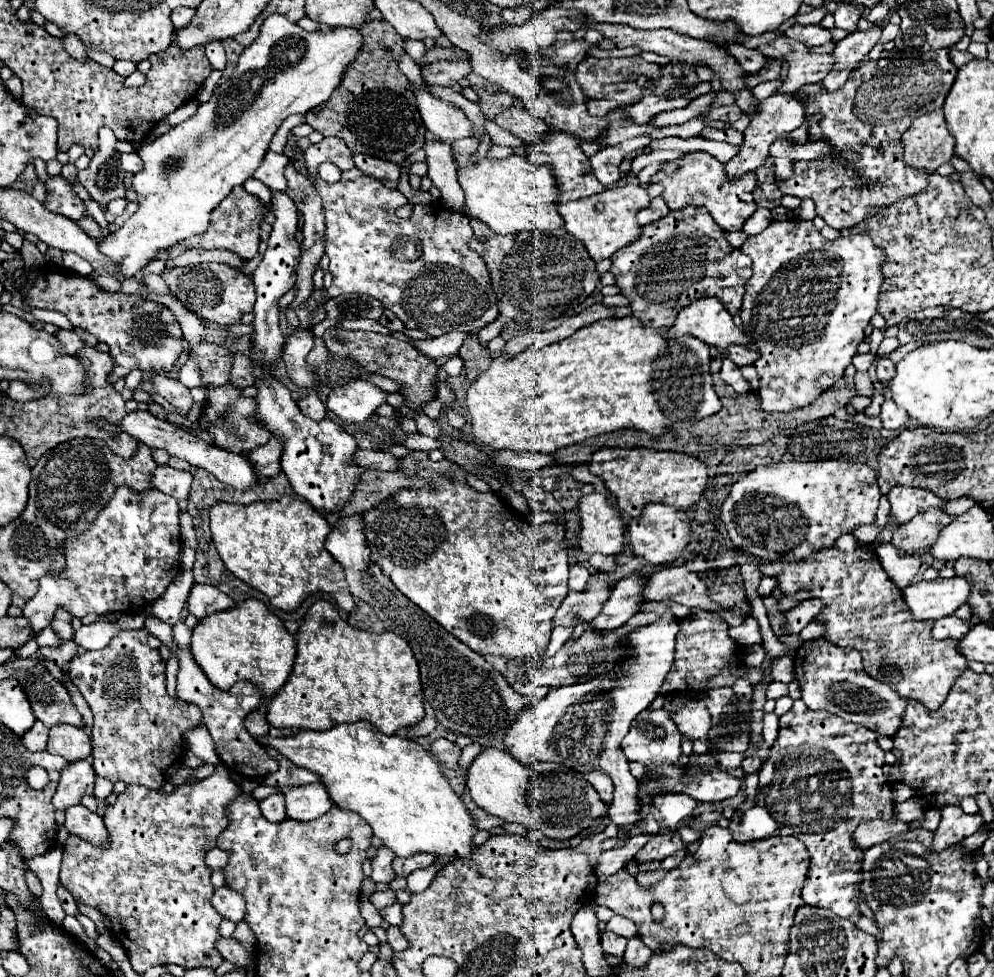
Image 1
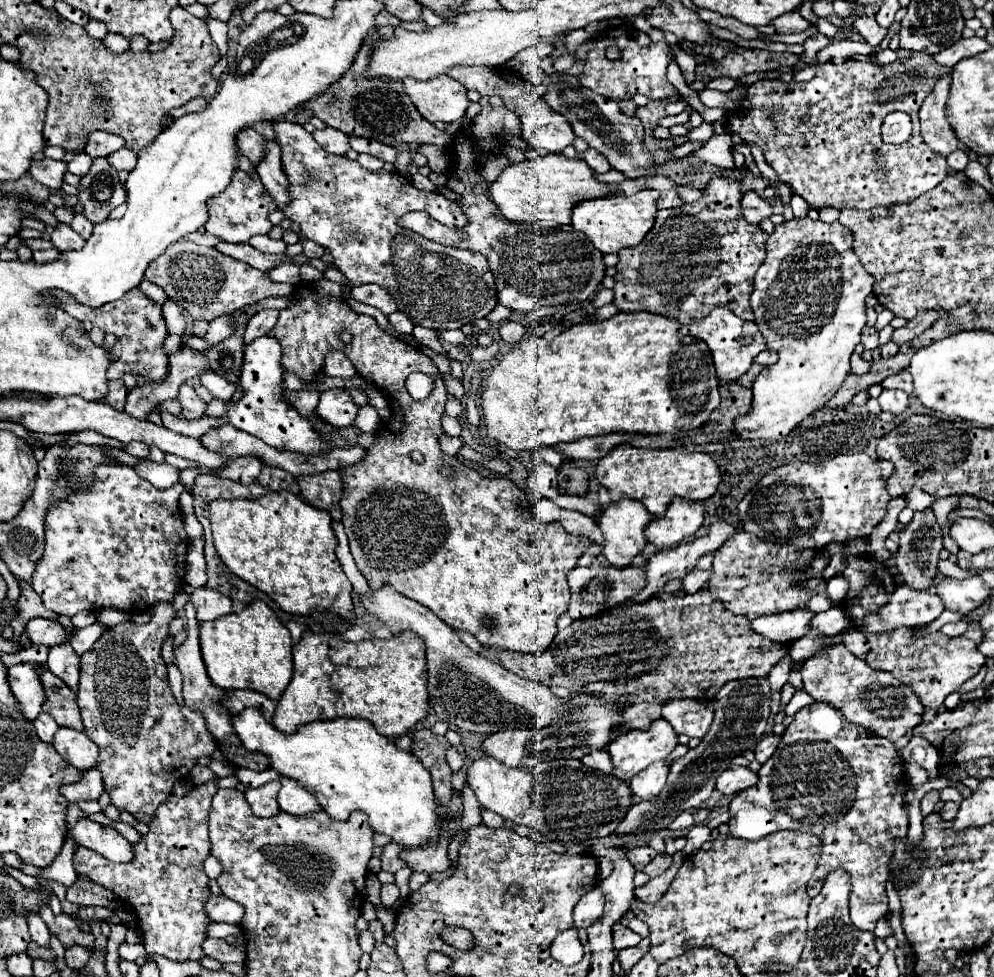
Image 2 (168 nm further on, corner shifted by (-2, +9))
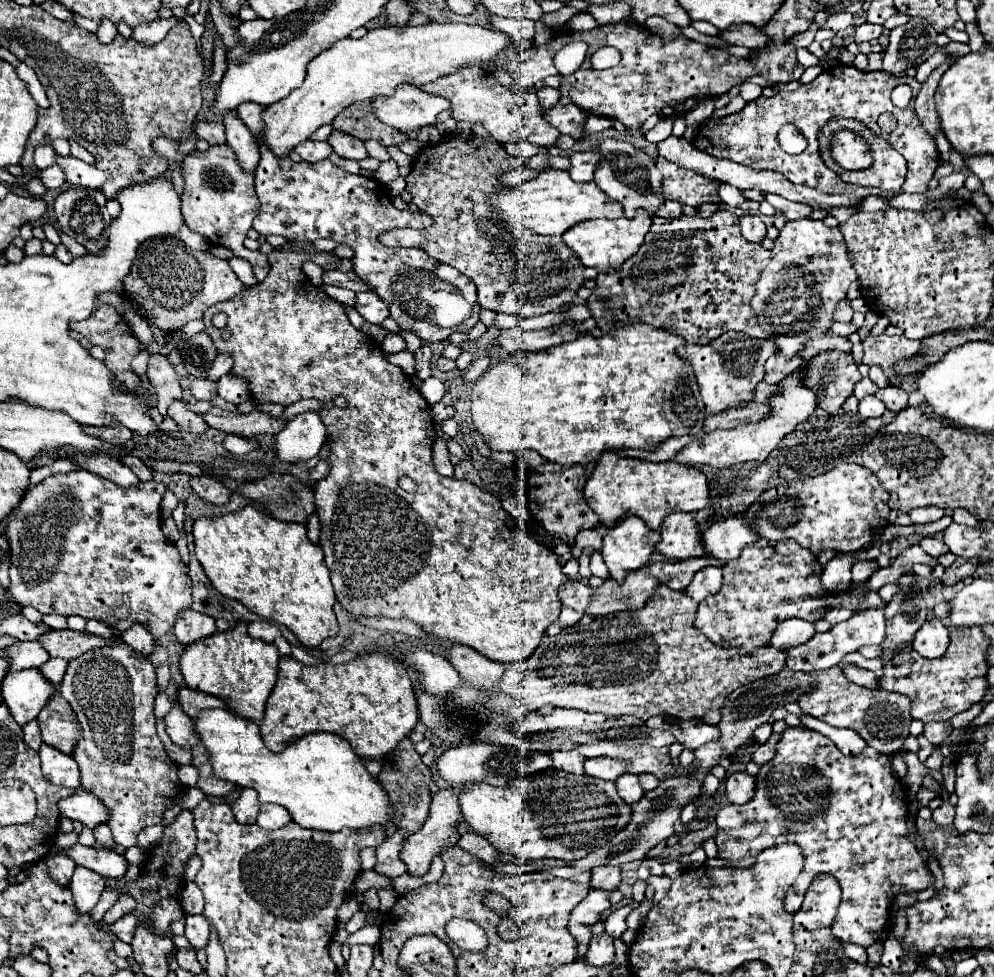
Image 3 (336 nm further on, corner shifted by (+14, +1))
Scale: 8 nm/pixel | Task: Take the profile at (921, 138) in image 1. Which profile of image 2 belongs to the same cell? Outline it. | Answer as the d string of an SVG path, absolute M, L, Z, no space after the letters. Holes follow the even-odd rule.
M944 77L936 83L932 93L920 107L920 135L924 143L940 155L950 155L958 149L958 139L946 119L946 101L950 93L950 79Z

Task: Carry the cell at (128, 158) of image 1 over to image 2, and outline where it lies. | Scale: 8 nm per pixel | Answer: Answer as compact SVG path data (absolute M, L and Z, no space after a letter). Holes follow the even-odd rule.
M122 147L122 149L118 149L116 153L108 155L108 161L110 161L110 165L112 165L112 167L116 167L118 171L122 171L122 169L132 171L132 169L136 167L138 157L136 157L136 153L134 153L134 151L130 151L130 149Z

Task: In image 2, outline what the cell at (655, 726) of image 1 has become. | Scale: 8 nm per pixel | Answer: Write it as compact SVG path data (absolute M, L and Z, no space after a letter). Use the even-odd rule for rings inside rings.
M664 717L652 721L648 729L630 729L630 731L618 735L608 747L608 753L612 757L612 765L614 765L614 775L622 781L630 781L636 773L640 773L648 765L666 759L676 745L678 745L678 733Z

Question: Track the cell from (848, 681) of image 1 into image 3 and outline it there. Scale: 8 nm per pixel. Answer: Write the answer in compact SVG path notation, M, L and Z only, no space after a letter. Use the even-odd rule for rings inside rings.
M832 667L820 673L814 673L818 679L816 689L798 699L798 705L804 713L832 725L856 731L870 747L884 755L892 755L902 749L904 739L910 735L910 699L898 693L890 693L884 689L866 689L856 683L850 683L840 667Z

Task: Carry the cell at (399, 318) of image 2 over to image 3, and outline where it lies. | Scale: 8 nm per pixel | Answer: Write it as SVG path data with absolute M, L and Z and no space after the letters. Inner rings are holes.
M390 333L390 335L382 341L382 349L384 349L386 353L398 353L398 351L404 351L404 349L406 349L406 341L404 341L400 335Z

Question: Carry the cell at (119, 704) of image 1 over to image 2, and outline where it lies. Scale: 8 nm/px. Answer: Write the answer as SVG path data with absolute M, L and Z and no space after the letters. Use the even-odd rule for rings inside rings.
M160 601L150 607L150 623L138 625L134 621L124 621L108 629L94 647L80 657L78 707L82 711L86 735L100 747L96 767L102 773L104 787L110 793L112 803L118 809L130 811L142 823L152 819L156 807L170 795L174 781L184 779L200 755L212 755L216 751L216 741L206 727L204 713L190 709L188 705L178 705L168 685L166 663L160 655L160 647L170 635L168 625L174 617L174 605Z

